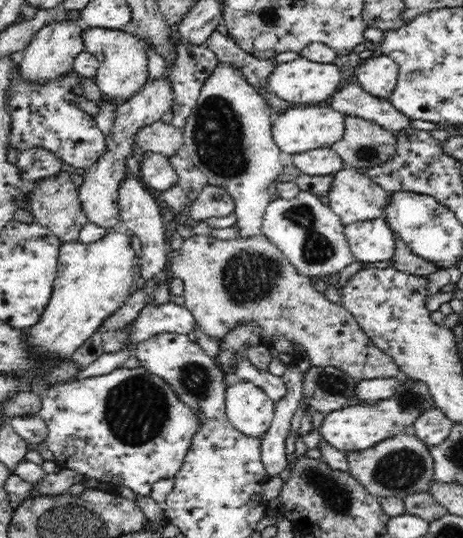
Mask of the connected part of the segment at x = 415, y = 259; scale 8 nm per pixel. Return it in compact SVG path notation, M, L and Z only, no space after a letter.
M395 238L395 252L389 258L392 261L393 268L399 272L407 272L414 276L427 277L433 275L435 272L444 271L443 268L432 264L421 256L413 253L409 249L409 245L403 242L401 238Z

